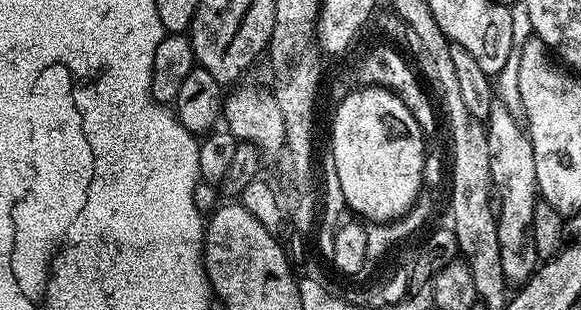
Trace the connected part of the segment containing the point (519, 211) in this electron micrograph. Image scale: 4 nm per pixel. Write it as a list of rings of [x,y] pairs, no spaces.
[[[493,105],[490,116],[486,119],[486,126],[486,152],[490,156],[490,176],[493,187],[500,197],[496,227],[498,248],[502,248],[502,272],[510,284],[523,284],[531,278],[538,265],[534,233],[534,212],[538,201],[534,148],[528,138],[527,129],[519,126],[504,106]]]

